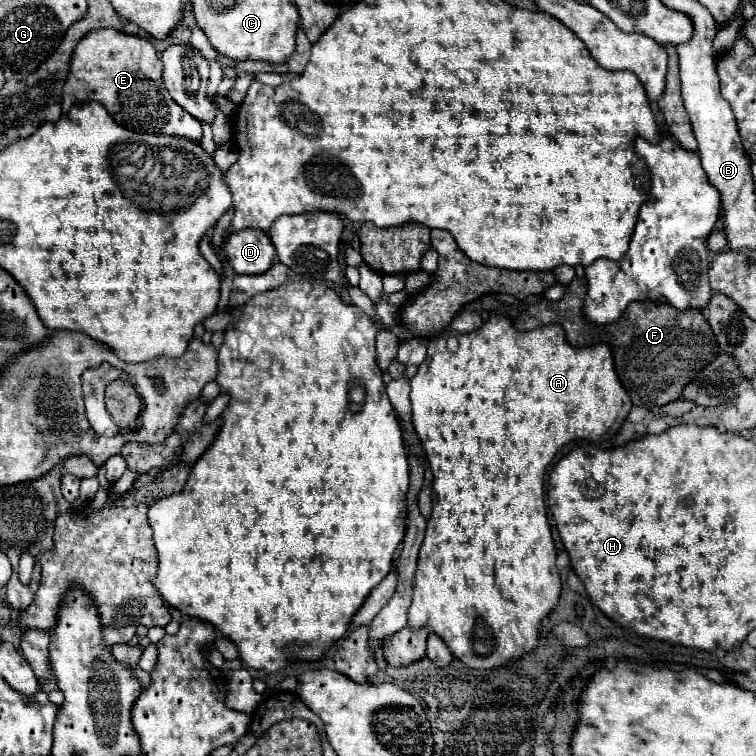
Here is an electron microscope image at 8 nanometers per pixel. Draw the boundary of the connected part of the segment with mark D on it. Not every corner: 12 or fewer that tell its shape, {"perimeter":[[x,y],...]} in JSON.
{"perimeter":[[238,230],[222,248],[236,274],[276,258],[264,230]]}

